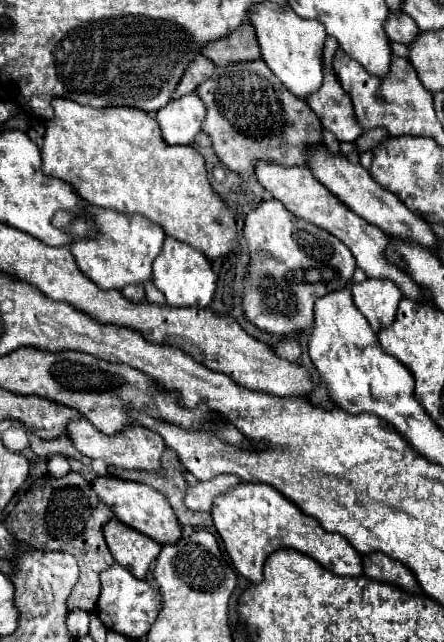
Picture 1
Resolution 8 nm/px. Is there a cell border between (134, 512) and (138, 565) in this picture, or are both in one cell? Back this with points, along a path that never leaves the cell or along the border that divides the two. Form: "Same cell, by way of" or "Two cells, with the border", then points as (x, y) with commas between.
Two cells, with the border (114, 516), (129, 525), (129, 527), (139, 531), (139, 533), (148, 535), (162, 546)

